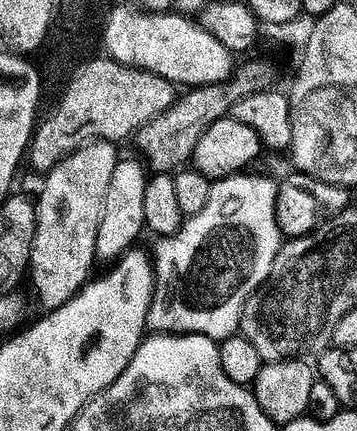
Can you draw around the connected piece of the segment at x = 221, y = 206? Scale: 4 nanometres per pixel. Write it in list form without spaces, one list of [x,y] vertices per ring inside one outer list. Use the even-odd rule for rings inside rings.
[[[227,175],[222,179],[216,180],[211,186],[211,194],[209,195],[208,205],[200,214],[195,217],[187,217],[184,220],[182,228],[175,236],[166,238],[165,243],[159,249],[159,257],[154,258],[155,275],[161,275],[161,293],[169,295],[153,295],[153,303],[149,307],[149,315],[147,316],[147,328],[155,335],[182,335],[192,333],[193,335],[208,336],[209,329],[206,324],[200,323],[204,320],[197,311],[185,311],[183,309],[183,299],[175,299],[175,283],[177,283],[177,275],[181,275],[189,261],[193,259],[197,247],[201,245],[201,241],[205,239],[205,235],[213,229],[213,221],[215,217],[225,217],[235,213],[235,217],[231,221],[247,225],[253,233],[255,233],[255,277],[251,281],[249,287],[264,288],[271,280],[271,272],[274,270],[274,263],[279,257],[280,249],[285,244],[283,230],[279,227],[279,219],[275,214],[277,207],[277,195],[279,194],[279,185],[271,182],[267,177],[241,177],[245,175]],[[237,195],[237,197],[233,197]],[[237,201],[241,201],[241,207]]]

